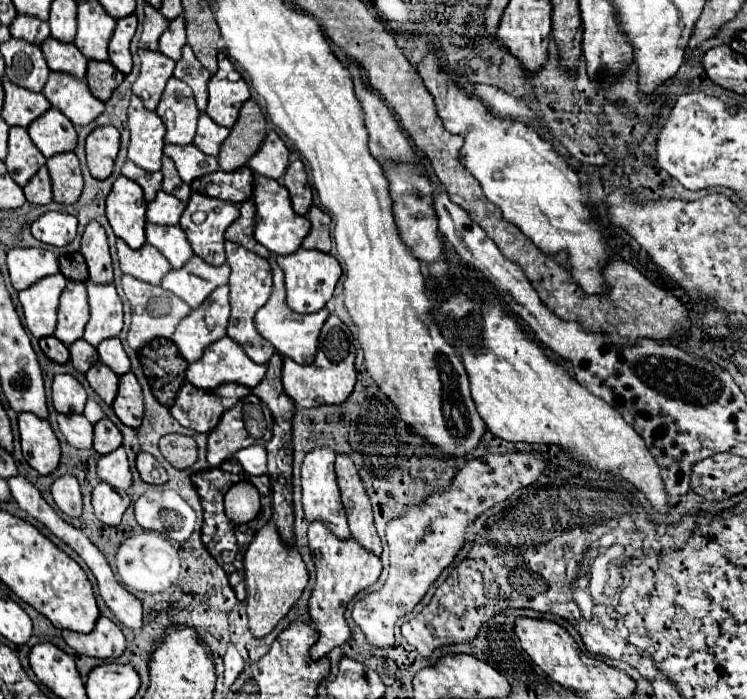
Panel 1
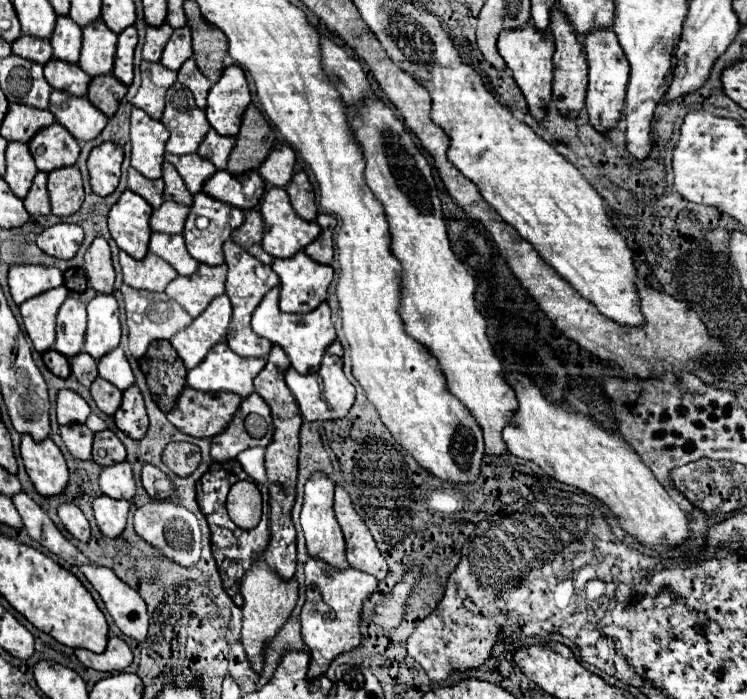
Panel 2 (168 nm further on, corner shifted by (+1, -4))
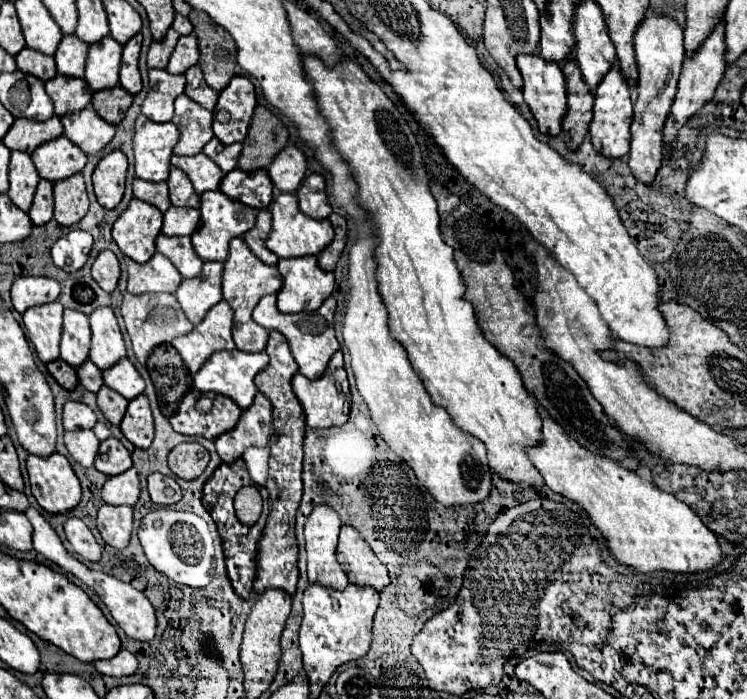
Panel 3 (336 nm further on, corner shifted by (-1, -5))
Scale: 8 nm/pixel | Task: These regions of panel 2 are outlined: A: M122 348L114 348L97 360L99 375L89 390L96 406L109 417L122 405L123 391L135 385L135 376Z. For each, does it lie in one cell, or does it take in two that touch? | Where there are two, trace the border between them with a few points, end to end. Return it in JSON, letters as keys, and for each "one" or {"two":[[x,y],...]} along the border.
{"A":{"two":[[99,375],[111,382],[122,391]]}}

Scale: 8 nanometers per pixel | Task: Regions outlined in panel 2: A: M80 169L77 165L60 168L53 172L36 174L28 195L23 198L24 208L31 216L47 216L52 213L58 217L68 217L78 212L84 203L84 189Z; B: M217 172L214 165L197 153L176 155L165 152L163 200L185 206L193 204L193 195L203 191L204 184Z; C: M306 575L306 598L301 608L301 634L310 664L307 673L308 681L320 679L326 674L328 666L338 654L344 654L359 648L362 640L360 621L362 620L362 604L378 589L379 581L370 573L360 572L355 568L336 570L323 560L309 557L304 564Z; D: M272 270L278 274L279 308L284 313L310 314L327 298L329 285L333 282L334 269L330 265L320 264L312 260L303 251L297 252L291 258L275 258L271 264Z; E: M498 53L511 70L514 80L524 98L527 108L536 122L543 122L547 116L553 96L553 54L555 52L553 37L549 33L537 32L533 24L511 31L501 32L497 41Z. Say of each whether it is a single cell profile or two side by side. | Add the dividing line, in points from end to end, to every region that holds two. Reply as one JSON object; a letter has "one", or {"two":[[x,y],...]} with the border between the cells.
{"A":{"two":[[48,174],[46,189],[51,212]]},"B":{"two":[[165,161],[169,161],[173,165],[185,183],[185,187],[193,194]]},"C":"one","D":"one","E":"one"}

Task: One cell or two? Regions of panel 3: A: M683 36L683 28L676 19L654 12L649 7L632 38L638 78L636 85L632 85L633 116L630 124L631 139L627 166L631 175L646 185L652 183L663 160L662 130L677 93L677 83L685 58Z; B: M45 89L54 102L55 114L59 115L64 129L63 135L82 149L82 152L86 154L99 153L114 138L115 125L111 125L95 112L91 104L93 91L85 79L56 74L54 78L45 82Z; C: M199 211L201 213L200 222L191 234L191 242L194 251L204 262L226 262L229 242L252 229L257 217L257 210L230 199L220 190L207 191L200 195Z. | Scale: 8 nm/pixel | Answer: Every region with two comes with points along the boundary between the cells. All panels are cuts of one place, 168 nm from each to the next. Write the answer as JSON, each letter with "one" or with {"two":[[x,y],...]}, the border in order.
{"A":"one","B":{"two":[[90,104],[74,110],[59,116]]},"C":"one"}

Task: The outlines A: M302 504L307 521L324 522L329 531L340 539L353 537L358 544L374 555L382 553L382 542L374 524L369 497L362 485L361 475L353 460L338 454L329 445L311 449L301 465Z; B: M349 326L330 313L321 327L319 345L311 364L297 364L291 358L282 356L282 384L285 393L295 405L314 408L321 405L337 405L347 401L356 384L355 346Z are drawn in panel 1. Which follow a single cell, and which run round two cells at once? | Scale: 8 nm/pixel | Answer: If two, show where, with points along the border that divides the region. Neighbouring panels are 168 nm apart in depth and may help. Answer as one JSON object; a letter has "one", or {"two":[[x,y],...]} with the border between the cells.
{"A":{"two":[[336,453],[333,467],[350,536]]},"B":"one"}

